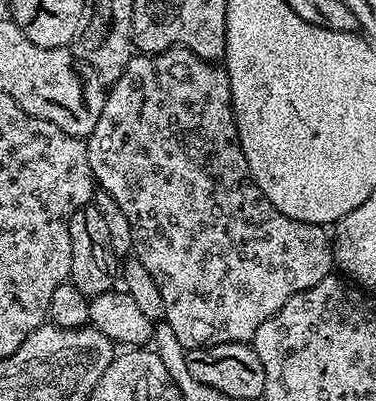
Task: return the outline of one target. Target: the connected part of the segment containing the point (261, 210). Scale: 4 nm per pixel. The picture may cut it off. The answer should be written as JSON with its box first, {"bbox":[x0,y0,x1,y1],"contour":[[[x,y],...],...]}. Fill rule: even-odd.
{"bbox":[86,47,335,349],"contour":[[[170,47],[167,51],[158,51],[156,55],[132,54],[125,73],[115,83],[110,84],[107,100],[101,109],[101,117],[97,117],[97,125],[93,133],[86,136],[89,169],[96,184],[117,201],[121,213],[129,217],[129,225],[135,234],[134,254],[143,262],[145,269],[153,273],[153,281],[157,281],[157,289],[161,289],[161,301],[165,301],[163,319],[177,333],[177,341],[181,341],[184,349],[193,347],[211,347],[215,343],[246,343],[254,340],[257,329],[269,317],[302,291],[313,289],[317,281],[332,274],[335,267],[335,249],[332,236],[326,226],[318,223],[299,223],[295,219],[285,217],[261,193],[255,179],[249,173],[249,165],[245,161],[245,153],[239,144],[239,134],[235,128],[231,110],[231,86],[226,70],[214,62],[197,57],[184,47]]]}

